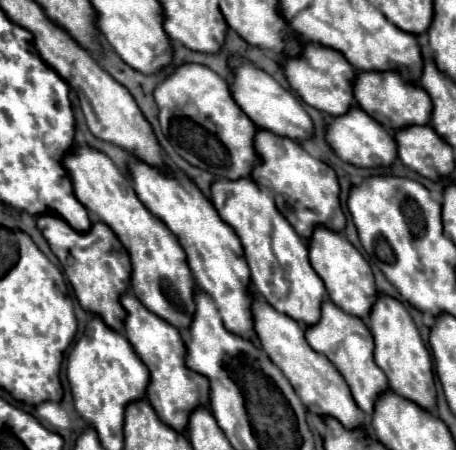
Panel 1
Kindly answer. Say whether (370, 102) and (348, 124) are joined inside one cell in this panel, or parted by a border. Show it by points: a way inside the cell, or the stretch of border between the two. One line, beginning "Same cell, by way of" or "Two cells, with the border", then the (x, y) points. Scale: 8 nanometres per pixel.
Two cells, with the border (356, 106), (359, 106), (367, 115), (370, 115), (376, 122), (379, 122), (389, 133), (394, 134)

